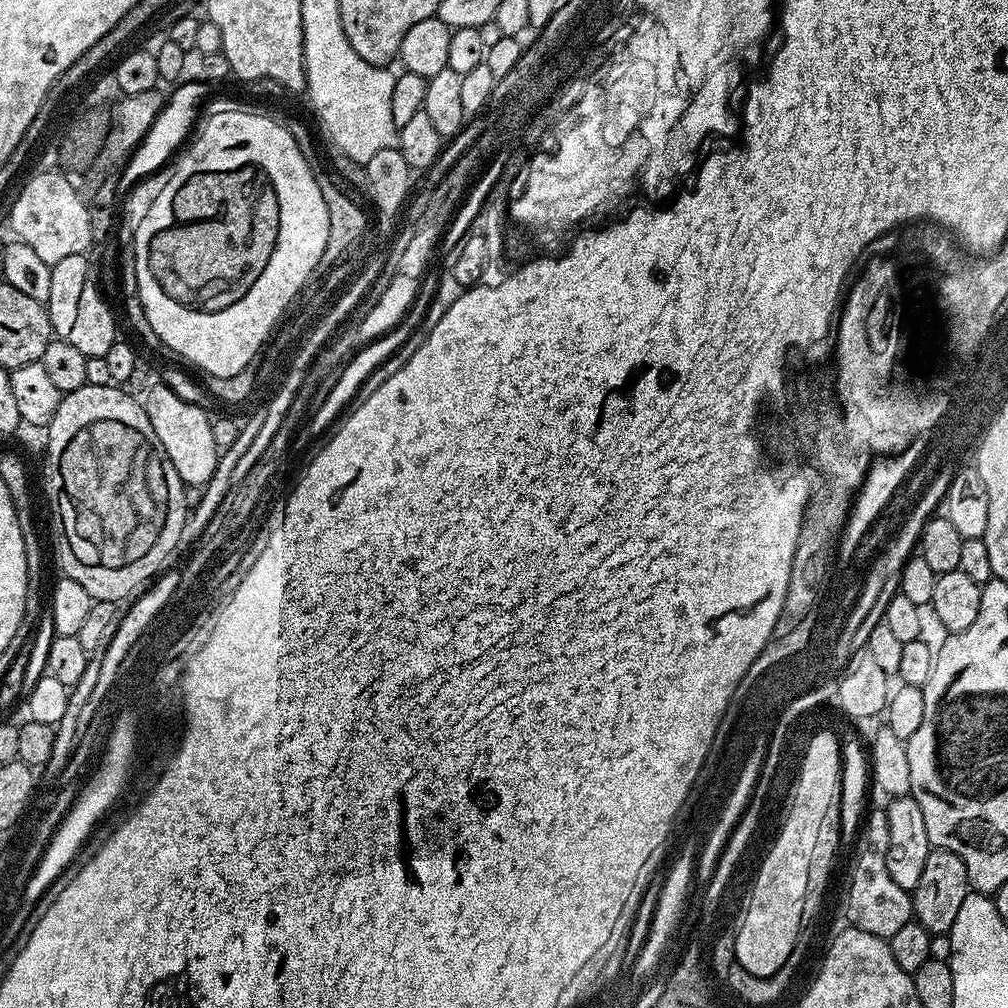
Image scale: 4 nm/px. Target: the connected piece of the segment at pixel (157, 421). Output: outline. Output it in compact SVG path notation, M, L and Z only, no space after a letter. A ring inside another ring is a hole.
M156 384L142 400L146 414L150 418L150 426L154 426L154 434L158 434L158 442L162 442L170 462L174 462L174 470L178 470L178 478L184 484L207 485L214 474L218 449L214 442L212 420L196 404L183 400L172 388L164 384Z

